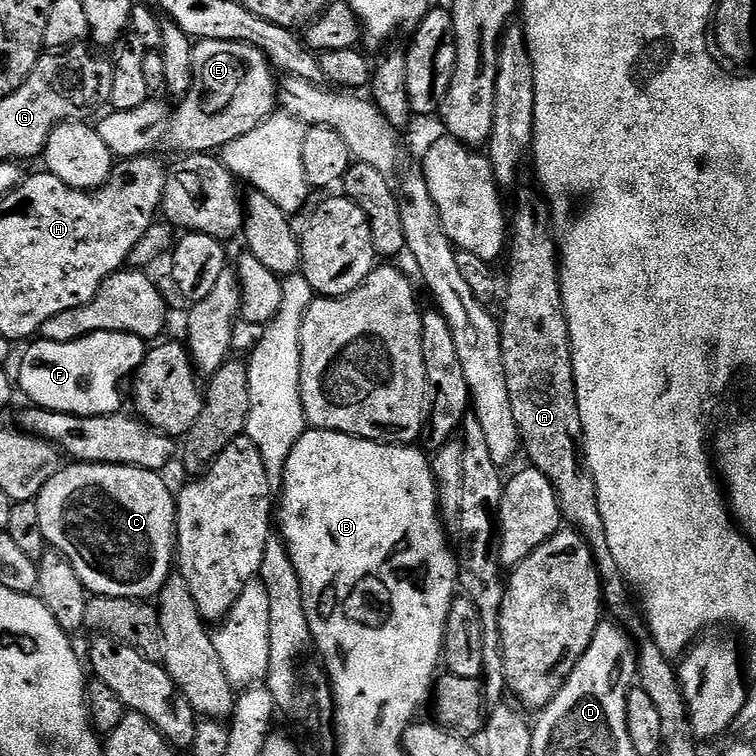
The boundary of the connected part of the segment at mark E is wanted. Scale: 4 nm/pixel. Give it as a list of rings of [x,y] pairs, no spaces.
[[[197,40],[192,49],[192,85],[185,96],[179,97],[176,109],[173,110],[170,105],[163,104],[160,98],[149,98],[142,106],[138,106],[138,110],[126,110],[125,112],[109,111],[108,116],[104,116],[100,120],[100,124],[95,125],[97,134],[102,138],[102,142],[106,142],[106,146],[110,149],[113,157],[127,158],[129,156],[146,156],[149,154],[159,153],[159,148],[169,148],[172,152],[180,152],[176,154],[212,154],[217,150],[223,150],[230,142],[234,142],[238,138],[242,138],[246,134],[250,134],[250,130],[257,128],[260,123],[267,120],[273,115],[278,108],[278,80],[274,75],[274,69],[268,63],[267,56],[260,52],[254,46],[249,44],[239,44],[238,42],[222,42],[221,40]]]

